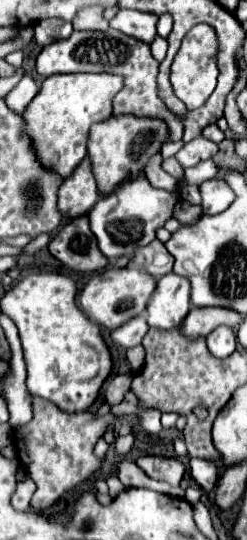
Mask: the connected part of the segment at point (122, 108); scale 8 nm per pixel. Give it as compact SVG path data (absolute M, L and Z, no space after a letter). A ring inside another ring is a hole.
M107 29L105 33L103 31L73 31L69 39L61 39L61 41L55 41L55 43L43 47L43 51L39 53L39 59L57 59L57 73L111 73L111 75L121 75L123 77L123 89L113 99L113 113L111 115L135 115L135 117L161 119L169 127L167 143L181 139L181 135L183 135L181 121L177 119L177 115L173 115L165 107L165 103L161 103L161 99L157 95L155 77L159 71L159 63L153 59L147 43L141 43L139 39L123 35L121 31L115 31L115 29Z

